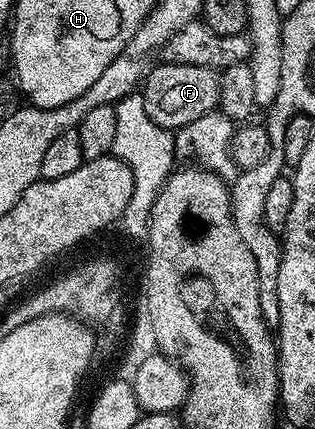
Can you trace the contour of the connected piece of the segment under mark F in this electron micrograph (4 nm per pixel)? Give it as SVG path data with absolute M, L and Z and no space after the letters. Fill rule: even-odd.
M163 61L160 64L160 67L159 64L152 66L141 84L145 113L149 113L149 117L153 117L157 125L178 129L218 108L219 75L212 68L181 65L170 61Z

